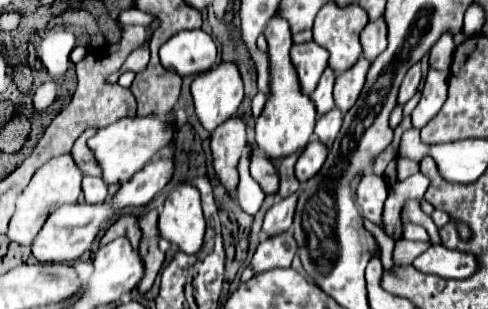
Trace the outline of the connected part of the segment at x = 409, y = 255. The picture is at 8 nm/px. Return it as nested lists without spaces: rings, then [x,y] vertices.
[[[396,241],[394,249],[394,261],[398,263],[410,263],[414,261],[420,253],[424,253],[430,247],[430,241]]]

